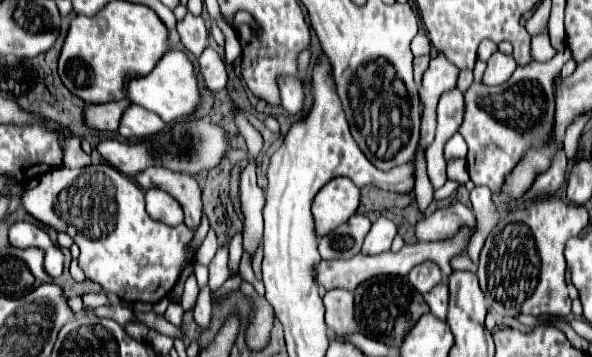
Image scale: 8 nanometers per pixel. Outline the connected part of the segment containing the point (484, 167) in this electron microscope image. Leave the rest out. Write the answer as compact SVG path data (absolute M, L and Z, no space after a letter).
M561 50L561 52L559 52L553 60L549 60L549 62L533 62L533 66L521 66L521 68L517 68L517 70L513 72L513 76L511 76L505 84L501 84L501 86L493 86L493 88L489 88L489 86L481 86L481 76L483 76L483 72L481 72L481 74L479 74L479 80L477 80L477 86L471 86L471 88L465 92L465 104L467 104L467 110L465 110L463 126L460 126L458 132L463 138L465 138L465 142L469 144L469 152L467 152L467 168L469 168L469 176L471 176L471 180L473 180L475 186L487 186L493 194L499 194L499 192L503 190L505 178L507 178L507 176L515 170L515 166L523 160L525 152L531 150L531 148L543 148L543 146L547 146L547 144L553 140L553 130L555 130L555 92L553 92L553 78L555 78L555 74L561 72L563 64L565 64L569 58L571 58L569 50Z

